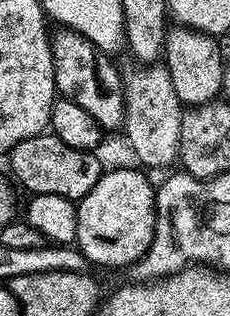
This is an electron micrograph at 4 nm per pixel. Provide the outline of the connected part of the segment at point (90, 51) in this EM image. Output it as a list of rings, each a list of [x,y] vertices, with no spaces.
[[[69,29],[54,31],[50,49],[54,54],[54,86],[57,94],[64,99],[70,99],[84,113],[88,113],[98,123],[99,128],[107,132],[114,131],[126,122],[126,98],[122,88],[123,74],[114,68],[109,54],[102,53],[92,41],[86,39],[80,32]]]

